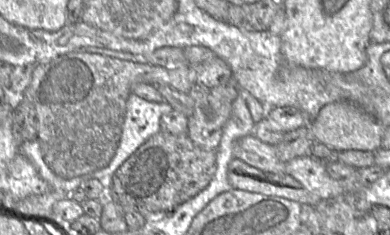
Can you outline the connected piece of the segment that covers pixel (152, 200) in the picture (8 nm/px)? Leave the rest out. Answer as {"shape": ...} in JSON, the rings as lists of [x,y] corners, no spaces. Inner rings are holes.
{"shape":[[[160,130],[142,144],[113,174],[112,199],[121,207],[132,207],[138,210],[143,216],[155,212],[172,212],[205,189],[215,171],[215,151],[207,151],[196,146],[187,133],[174,135]]]}

